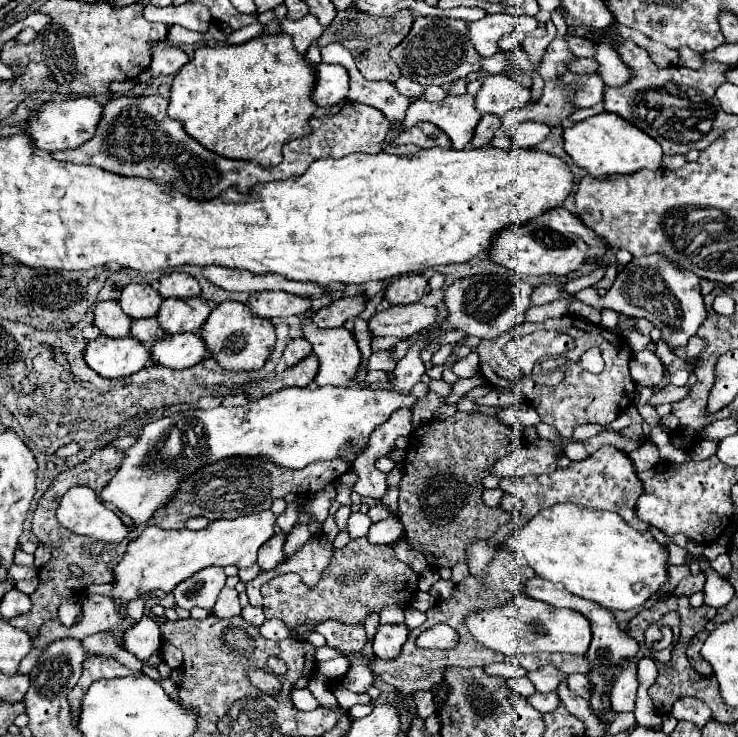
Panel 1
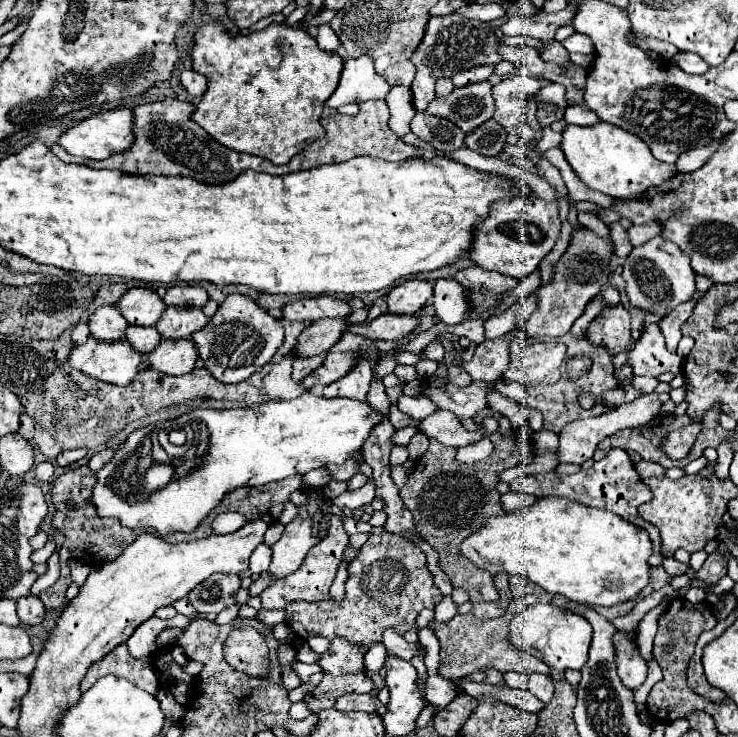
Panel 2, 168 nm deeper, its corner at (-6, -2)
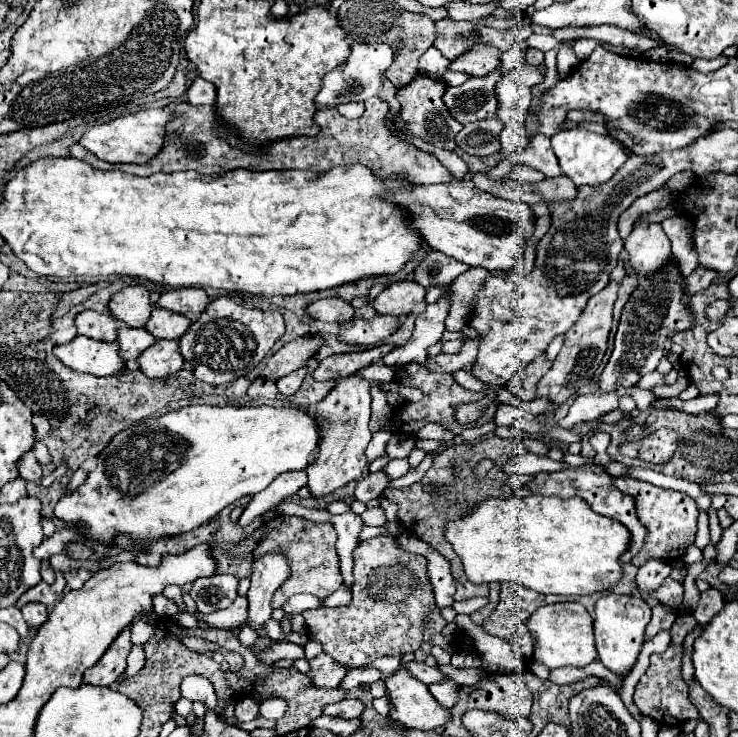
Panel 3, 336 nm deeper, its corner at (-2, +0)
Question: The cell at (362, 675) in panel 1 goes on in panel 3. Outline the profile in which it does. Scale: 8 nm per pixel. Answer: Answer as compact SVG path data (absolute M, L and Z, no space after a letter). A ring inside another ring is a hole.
M344 699L332 705L324 707L324 715L334 715L334 717L344 717L344 719L354 719L360 717L364 711L364 703L360 699Z

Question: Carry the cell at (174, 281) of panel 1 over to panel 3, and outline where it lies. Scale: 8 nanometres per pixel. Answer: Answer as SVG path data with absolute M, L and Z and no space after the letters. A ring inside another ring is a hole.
M200 287L170 289L170 291L164 291L158 299L160 307L166 307L174 313L182 313L192 321L196 321L196 317L206 309L208 303L210 303L210 299L208 299L206 291Z

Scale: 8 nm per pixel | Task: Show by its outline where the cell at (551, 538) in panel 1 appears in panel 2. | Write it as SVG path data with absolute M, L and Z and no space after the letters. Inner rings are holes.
M554 495L542 497L530 507L508 511L504 515L494 515L494 519L488 519L488 523L484 523L478 531L462 541L460 553L476 567L490 571L490 575L498 575L500 571L508 575L522 575L552 595L562 595L570 601L592 607L608 607L634 599L650 583L648 557L652 555L652 543L644 529L610 511L592 509L578 501Z

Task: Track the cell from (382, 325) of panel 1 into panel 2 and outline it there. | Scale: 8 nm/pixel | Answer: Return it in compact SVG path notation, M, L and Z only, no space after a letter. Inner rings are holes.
M382 313L376 317L372 323L360 323L360 325L348 325L348 331L362 335L366 339L388 339L388 341L398 341L412 333L418 325L416 315L390 315Z

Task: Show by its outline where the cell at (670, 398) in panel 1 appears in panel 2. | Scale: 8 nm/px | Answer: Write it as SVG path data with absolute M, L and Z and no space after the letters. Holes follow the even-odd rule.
M650 393L650 395L642 395L640 399L636 399L634 403L628 403L628 405L622 405L618 409L612 409L612 411L606 411L598 417L590 417L590 419L580 419L580 421L572 421L570 425L566 425L558 437L560 437L560 445L558 445L558 461L560 463L576 463L576 465L582 465L586 459L592 457L596 445L608 437L608 435L614 435L616 431L620 429L628 429L628 427L638 427L638 425L646 425L650 423L658 413L660 413L660 405L662 401L658 401L658 395L656 393Z

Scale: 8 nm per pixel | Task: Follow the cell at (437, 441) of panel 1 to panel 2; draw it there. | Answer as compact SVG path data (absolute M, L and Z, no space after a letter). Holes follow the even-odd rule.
M496 431L488 435L488 439L494 443L492 455L474 465L458 463L454 447L446 447L432 439L426 455L416 463L414 471L408 475L406 485L400 487L400 497L406 509L414 515L414 525L420 537L438 551L440 567L450 577L454 587L470 595L472 603L496 601L498 593L494 589L492 575L484 569L478 569L468 559L464 559L458 547L468 535L472 535L478 527L482 527L488 517L504 515L500 493L496 491L500 473L508 467L514 467L516 463L526 461L532 453L530 439L522 435L502 437L500 431Z

